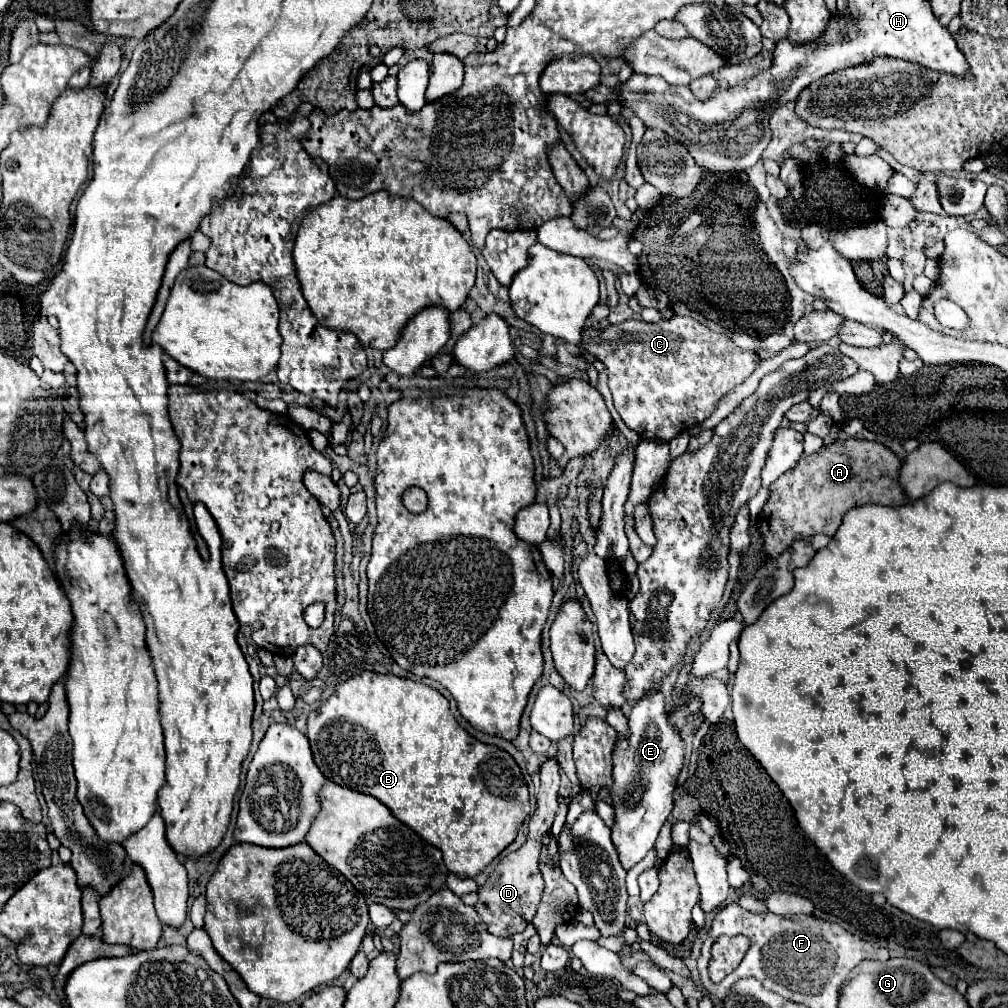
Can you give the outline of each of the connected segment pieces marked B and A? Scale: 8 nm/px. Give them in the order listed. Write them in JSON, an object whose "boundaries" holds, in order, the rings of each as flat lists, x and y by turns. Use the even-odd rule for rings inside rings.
{"boundaries":[[[363,672,359,676,353,676,345,682,341,682,335,692,321,704,319,710,311,712,309,714,309,722,307,722,309,730,307,730,307,738,309,738,309,746,311,746,311,752,313,752,313,758,315,758,315,764,317,768,321,770,321,774,339,784,339,786,345,786,345,788,351,788,355,792,361,792,361,794,369,794,373,798,377,798,379,802,383,802,391,814,401,820,403,824,407,824,411,830,415,830,427,844,439,848,443,852,443,860,445,860,445,866,449,872,457,874,459,878,475,878,479,872,485,870,485,866,495,858,499,856,517,836,517,828,523,824,523,820,529,816,529,792,527,792,527,784,525,784,525,778,517,766,517,762,501,748,495,748,495,746,487,746,487,744,481,744,477,742,475,738,471,738,459,724,457,720,453,718,453,714,449,712,449,702,445,696,441,696,437,690,425,686,425,684,419,684,419,682,413,682,413,680,405,680,405,678,399,678,395,674,375,674,375,672]],[[857,438,837,440,811,456,803,454,793,470,785,472,785,476,779,476,769,486,771,496,763,506,759,520,759,532,767,558,775,560,795,540,807,540,813,534,833,536,847,510,855,506,905,504,905,494,897,484,899,468,901,460,889,448]]]}

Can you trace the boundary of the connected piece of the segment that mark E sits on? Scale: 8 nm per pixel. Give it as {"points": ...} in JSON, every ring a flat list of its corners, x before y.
{"points":[[659,686,649,690,643,698,639,698,629,714,629,736,617,734,617,740,613,746,613,784,609,788,609,794,615,810,615,824,611,828,611,840,617,848,619,862,625,870,631,870,653,848,661,826,673,812,673,794,685,764,685,740,681,732,669,724,669,714,665,710,665,704,667,702]]}

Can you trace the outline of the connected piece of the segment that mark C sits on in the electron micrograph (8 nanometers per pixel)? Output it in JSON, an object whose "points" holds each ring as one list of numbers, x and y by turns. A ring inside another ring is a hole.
{"points":[[675,316,661,322,625,320,621,324,609,324,605,328,585,328,581,346,587,354,601,360,607,366,609,388,613,394,615,410,629,430,637,432,643,440,669,442,681,430,693,428,713,414,717,402,757,368,759,356,751,350,735,346,725,334,717,334,689,316]]}

